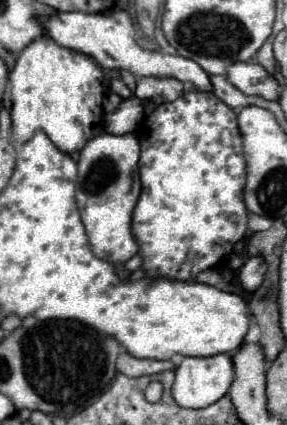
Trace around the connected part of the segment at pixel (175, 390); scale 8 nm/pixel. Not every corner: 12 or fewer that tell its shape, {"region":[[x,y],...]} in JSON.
{"region":[[229,354],[183,358],[171,394],[207,408],[233,382]]}

